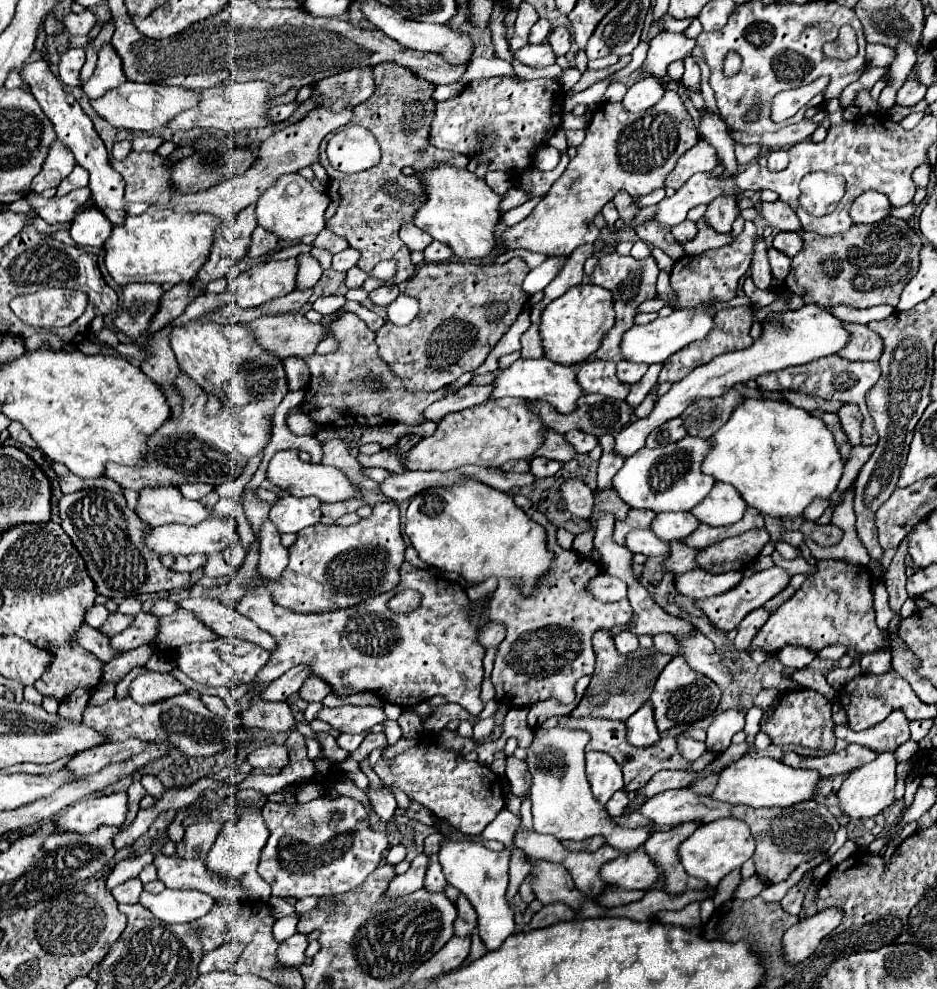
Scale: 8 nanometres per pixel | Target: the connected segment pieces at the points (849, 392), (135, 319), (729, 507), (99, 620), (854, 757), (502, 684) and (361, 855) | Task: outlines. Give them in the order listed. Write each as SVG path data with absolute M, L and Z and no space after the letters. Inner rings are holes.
M828 355L822 357L818 361L800 365L800 367L788 367L782 369L778 373L766 373L760 375L756 379L758 387L764 387L768 391L784 391L784 389L792 389L792 391L802 391L808 395L818 395L822 399L834 399L834 401L842 401L842 403L856 403L864 415L864 423L862 423L862 445L876 445L878 443L878 433L874 429L874 421L870 419L870 413L866 409L866 393L874 387L874 383L880 377L880 367L878 363L862 363L862 361L846 361L840 359L838 355Z
M134 283L124 287L122 311L114 319L114 327L130 339L138 339L148 333L150 321L160 307L164 289L152 283Z
M716 483L710 495L706 495L706 499L698 503L698 507L690 509L690 513L696 519L700 519L700 523L714 525L714 527L738 523L744 511L746 511L744 499L728 483Z
M92 605L86 613L84 613L84 625L88 629L96 629L104 623L104 619L110 615L110 611L104 605Z
M850 743L840 753L832 753L832 755L826 755L826 757L800 757L796 753L788 753L782 759L782 763L790 765L794 769L814 769L824 779L824 777L850 773L850 771L862 767L864 763L874 761L876 757L878 757L876 751L862 747L858 743Z
M514 495L514 503L546 529L546 547L554 553L554 563L530 595L522 595L518 587L510 587L506 579L500 579L496 593L488 601L490 621L506 623L506 639L498 647L492 669L496 701L504 707L530 707L550 697L560 703L570 703L574 699L574 683L582 675L594 673L594 631L608 631L614 625L626 625L634 611L628 599L616 603L596 601L586 585L600 573L600 565L576 551L564 551L558 547L556 527L526 497Z
M322 795L308 803L296 803L294 807L266 801L262 807L262 815L266 815L266 825L270 829L270 837L260 855L258 873L272 887L274 897L294 897L302 899L306 895L336 895L358 887L380 863L382 851L388 847L388 833L378 833L368 823L368 813L362 803L350 797L330 799ZM340 815L338 827L330 827L330 819Z

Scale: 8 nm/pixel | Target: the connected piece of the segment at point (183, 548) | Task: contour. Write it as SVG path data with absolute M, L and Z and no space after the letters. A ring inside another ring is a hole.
M210 517L198 525L164 525L150 529L146 543L158 555L216 553L238 541L236 521L232 517Z

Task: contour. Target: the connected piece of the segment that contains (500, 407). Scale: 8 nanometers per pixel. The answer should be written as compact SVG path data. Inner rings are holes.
M488 399L486 403L448 413L430 437L420 439L404 453L402 465L408 471L450 471L462 465L500 467L508 459L530 459L542 445L544 431L546 427L528 409L524 399Z

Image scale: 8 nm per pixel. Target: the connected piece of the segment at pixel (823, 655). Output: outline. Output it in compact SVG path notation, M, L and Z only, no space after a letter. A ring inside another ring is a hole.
M836 644L826 647L819 651L818 657L820 659L831 659L833 661L839 660L844 654L847 653L847 648L843 645Z

